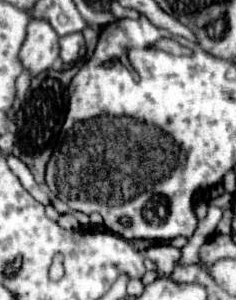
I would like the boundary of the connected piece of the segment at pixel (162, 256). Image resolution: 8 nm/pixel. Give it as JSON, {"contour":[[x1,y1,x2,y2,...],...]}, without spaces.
{"contour":[[161,244,161,246,147,248,147,256,149,256,149,260,153,260,157,264,157,268,159,268,161,274,169,276,173,272,173,268,181,260,181,250,173,248,169,244]]}

